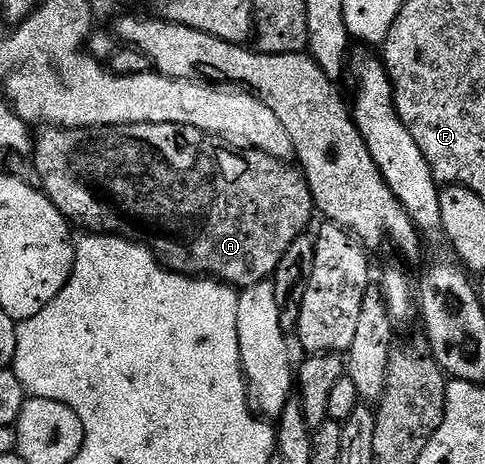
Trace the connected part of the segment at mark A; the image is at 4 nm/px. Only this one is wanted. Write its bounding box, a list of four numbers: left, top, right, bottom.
[34,124,314,290]

